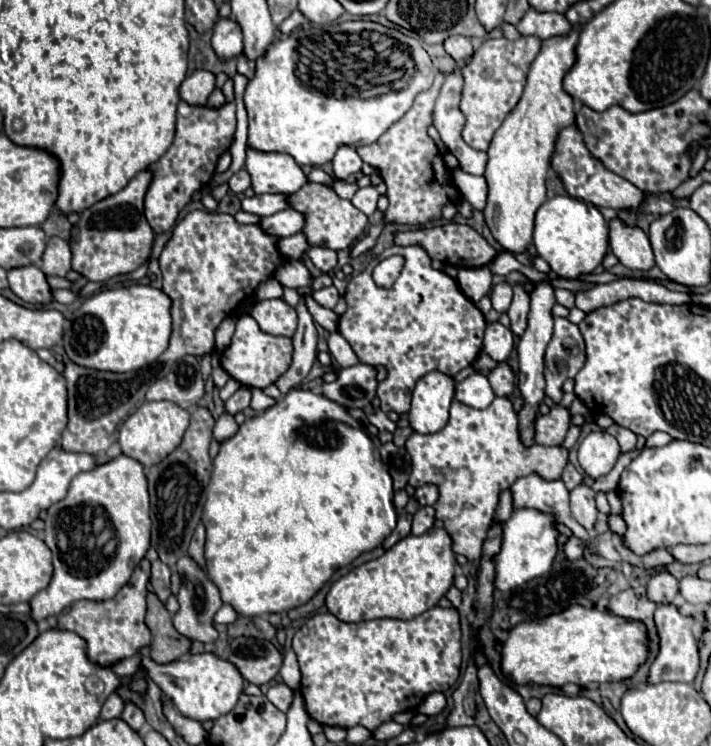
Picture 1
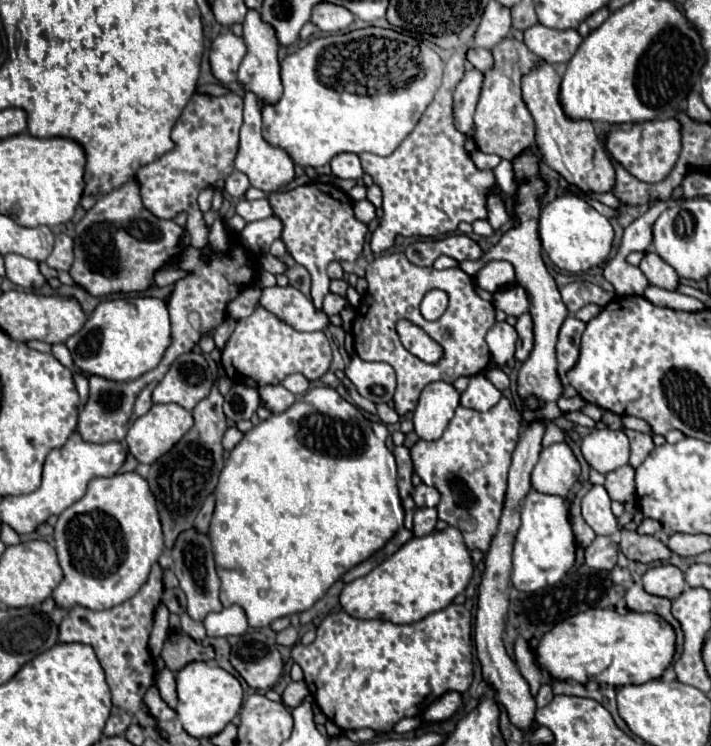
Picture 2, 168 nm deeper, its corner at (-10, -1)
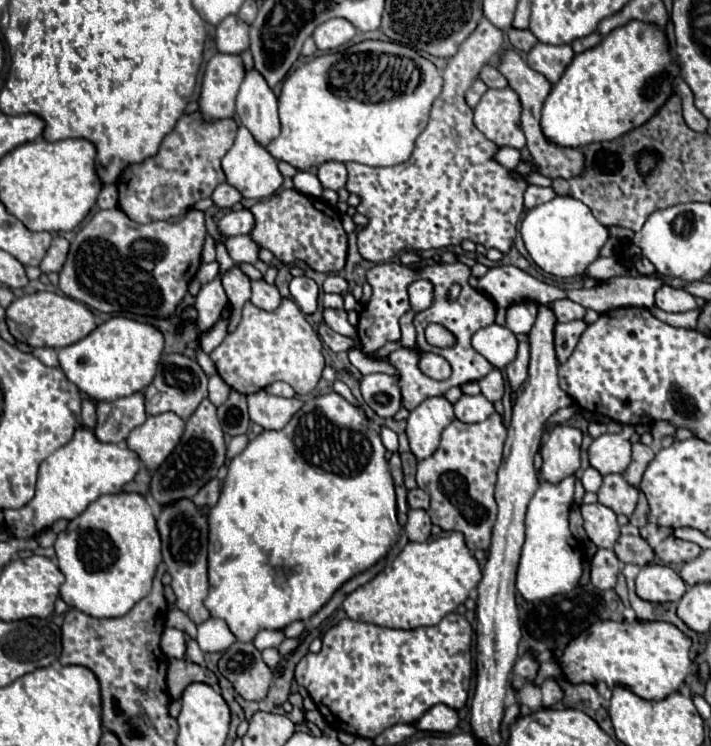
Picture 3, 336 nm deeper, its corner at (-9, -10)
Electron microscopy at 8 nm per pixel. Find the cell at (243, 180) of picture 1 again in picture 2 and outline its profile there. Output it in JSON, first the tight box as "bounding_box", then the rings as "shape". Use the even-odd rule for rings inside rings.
{"bounding_box":[224,171,250,197],"shape":[[[234,171],[232,175],[228,175],[228,179],[224,181],[224,191],[228,191],[228,195],[232,197],[244,197],[246,189],[250,187],[250,181],[244,173]]]}

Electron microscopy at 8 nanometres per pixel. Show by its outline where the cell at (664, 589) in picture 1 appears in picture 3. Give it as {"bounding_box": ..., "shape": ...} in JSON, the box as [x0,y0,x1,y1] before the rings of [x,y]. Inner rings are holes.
{"bounding_box":[637,564,687,602],"shape":[[[647,564],[637,576],[637,596],[649,602],[677,602],[687,586],[677,572],[665,564]]]}

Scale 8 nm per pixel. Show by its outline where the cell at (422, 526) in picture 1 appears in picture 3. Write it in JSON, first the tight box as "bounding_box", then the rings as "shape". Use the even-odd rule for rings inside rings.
{"bounding_box":[405,510,431,542],"shape":[[[409,510],[405,532],[411,542],[427,542],[431,536],[431,518],[425,510]]]}

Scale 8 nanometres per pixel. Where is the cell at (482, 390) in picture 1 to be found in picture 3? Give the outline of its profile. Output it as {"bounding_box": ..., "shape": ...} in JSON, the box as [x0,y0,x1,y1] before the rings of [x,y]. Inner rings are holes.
{"bounding_box":[455,394,495,424],"shape":[[[477,394],[477,396],[461,396],[459,402],[455,404],[455,416],[461,422],[467,422],[467,424],[483,422],[493,412],[495,412],[493,404],[483,394]]]}

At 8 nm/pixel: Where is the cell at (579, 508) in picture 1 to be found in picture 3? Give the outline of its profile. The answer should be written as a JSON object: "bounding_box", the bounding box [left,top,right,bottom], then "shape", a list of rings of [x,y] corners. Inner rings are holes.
{"bounding_box":[581,504,621,548],"shape":[[[583,504],[581,514],[589,540],[599,548],[613,548],[621,530],[617,532],[617,516],[603,504]]]}

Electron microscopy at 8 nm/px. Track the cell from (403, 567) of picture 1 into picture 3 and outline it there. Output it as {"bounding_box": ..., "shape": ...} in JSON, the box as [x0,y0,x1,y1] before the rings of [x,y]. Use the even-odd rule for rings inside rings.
{"bounding_box":[343,532,481,630],"shape":[[[449,532],[449,536],[433,538],[429,542],[409,542],[373,580],[347,594],[343,610],[351,620],[387,628],[413,630],[419,626],[435,626],[467,600],[479,580],[481,568],[467,550],[463,534]]]}

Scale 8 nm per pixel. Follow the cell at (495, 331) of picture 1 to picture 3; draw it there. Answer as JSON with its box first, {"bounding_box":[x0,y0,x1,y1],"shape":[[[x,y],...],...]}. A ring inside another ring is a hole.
{"bounding_box":[471,324,517,370],"shape":[[[499,324],[477,330],[471,342],[473,342],[473,348],[499,370],[503,370],[517,354],[515,334],[509,328]]]}

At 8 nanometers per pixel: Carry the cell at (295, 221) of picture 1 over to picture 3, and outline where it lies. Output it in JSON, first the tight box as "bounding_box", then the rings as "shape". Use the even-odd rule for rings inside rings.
{"bounding_box":[227,234,259,264],"shape":[[[249,234],[227,238],[227,252],[237,264],[255,264],[259,260],[259,244]]]}

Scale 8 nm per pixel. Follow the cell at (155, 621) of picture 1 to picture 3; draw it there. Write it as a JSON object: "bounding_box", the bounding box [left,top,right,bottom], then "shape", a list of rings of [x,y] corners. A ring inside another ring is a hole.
{"bounding_box":[167,660,217,698],"shape":[[[171,660],[167,670],[167,690],[171,698],[179,698],[191,682],[205,682],[213,686],[217,684],[217,676],[209,668],[201,668],[199,664],[185,660]]]}

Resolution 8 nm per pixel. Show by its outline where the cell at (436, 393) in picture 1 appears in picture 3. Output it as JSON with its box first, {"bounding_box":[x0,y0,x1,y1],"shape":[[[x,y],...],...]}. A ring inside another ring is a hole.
{"bounding_box":[407,396,455,460],"shape":[[[445,396],[427,398],[407,418],[407,436],[417,460],[429,458],[441,440],[441,432],[455,418],[453,404]]]}

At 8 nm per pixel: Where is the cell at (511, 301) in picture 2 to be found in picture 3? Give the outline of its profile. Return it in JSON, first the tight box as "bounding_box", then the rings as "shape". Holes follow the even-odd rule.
{"bounding_box":[507,302,537,334],"shape":[[[521,302],[507,308],[507,328],[513,334],[529,334],[537,316],[535,302]]]}

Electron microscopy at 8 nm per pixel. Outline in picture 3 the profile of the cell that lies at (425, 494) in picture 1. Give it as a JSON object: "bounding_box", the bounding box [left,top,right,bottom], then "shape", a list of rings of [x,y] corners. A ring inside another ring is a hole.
{"bounding_box":[407,488,429,510],"shape":[[[415,488],[409,492],[407,502],[411,508],[421,508],[421,510],[429,510],[429,494],[423,492],[421,488]]]}

